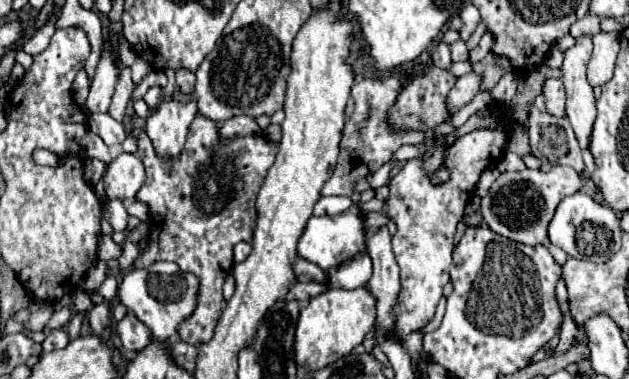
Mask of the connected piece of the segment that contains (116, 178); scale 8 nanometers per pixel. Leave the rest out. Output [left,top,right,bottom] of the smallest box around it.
[103,154,145,200]

